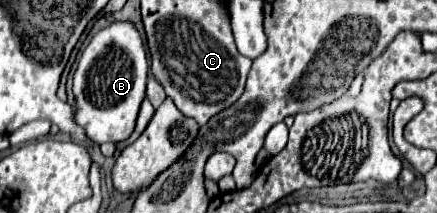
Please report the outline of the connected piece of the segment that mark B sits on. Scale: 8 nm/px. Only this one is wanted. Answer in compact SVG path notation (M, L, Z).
M113 21L103 27L83 51L73 75L75 121L95 143L117 143L127 139L135 129L139 105L145 99L147 53L137 27L131 21Z

